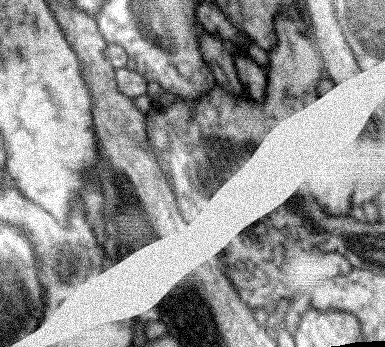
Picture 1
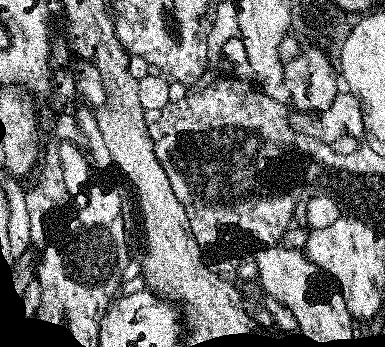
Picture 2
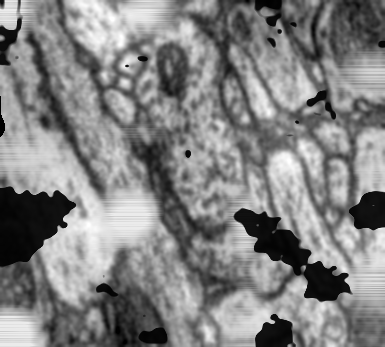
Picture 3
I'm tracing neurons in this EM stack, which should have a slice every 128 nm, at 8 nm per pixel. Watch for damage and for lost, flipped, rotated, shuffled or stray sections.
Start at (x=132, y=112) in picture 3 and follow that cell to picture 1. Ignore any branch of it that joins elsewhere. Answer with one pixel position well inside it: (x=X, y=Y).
(x=133, y=85)

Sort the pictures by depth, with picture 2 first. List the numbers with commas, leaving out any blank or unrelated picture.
2, 1, 3

